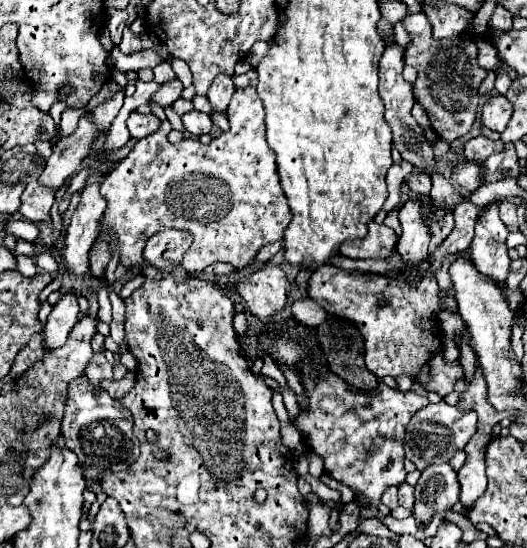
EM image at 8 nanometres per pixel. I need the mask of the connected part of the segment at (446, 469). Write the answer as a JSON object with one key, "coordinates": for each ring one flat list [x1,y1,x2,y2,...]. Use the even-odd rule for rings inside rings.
{"coordinates":[[449,463,429,465,421,471,415,485,415,519,421,523,431,521,439,511,449,511,459,501,457,473]]}

